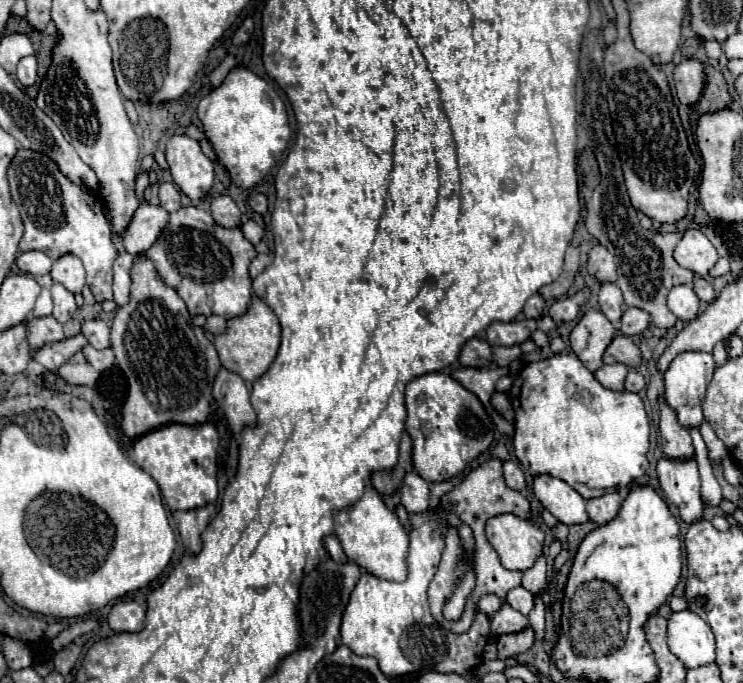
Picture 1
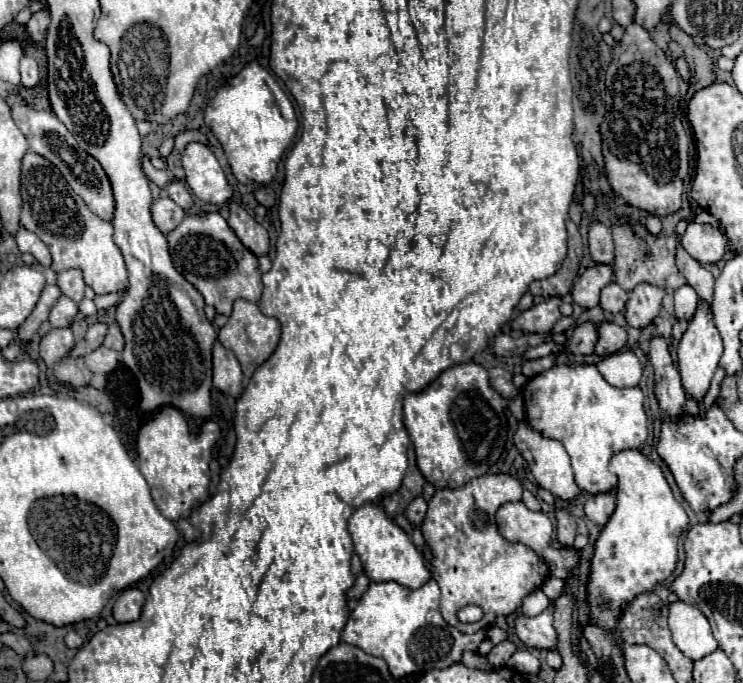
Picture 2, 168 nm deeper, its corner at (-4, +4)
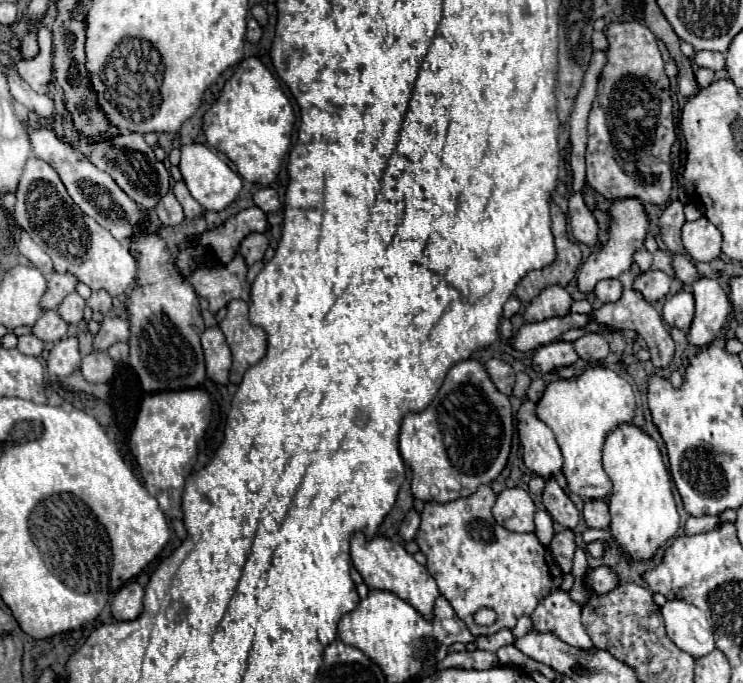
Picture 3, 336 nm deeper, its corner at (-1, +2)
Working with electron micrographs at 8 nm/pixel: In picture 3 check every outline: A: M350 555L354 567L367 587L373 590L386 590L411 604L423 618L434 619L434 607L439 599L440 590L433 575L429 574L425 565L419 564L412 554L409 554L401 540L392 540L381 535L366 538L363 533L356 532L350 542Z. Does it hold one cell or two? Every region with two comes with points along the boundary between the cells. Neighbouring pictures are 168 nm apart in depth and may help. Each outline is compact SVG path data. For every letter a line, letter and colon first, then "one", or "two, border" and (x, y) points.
A: one

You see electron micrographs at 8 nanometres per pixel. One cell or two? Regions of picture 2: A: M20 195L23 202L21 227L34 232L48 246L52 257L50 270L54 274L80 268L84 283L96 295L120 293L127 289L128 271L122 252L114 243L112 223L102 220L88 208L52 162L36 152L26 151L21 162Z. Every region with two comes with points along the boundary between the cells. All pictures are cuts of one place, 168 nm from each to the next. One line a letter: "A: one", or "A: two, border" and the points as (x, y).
A: one

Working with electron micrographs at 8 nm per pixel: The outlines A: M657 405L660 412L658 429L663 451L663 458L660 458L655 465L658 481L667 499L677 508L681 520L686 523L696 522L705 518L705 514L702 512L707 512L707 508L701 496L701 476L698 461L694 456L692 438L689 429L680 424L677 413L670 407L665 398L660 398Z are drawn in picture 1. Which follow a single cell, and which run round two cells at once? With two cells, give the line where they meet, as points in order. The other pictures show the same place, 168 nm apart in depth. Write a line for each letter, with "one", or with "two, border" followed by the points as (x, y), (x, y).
A: two, border (663, 456), (680, 458), (693, 456)

